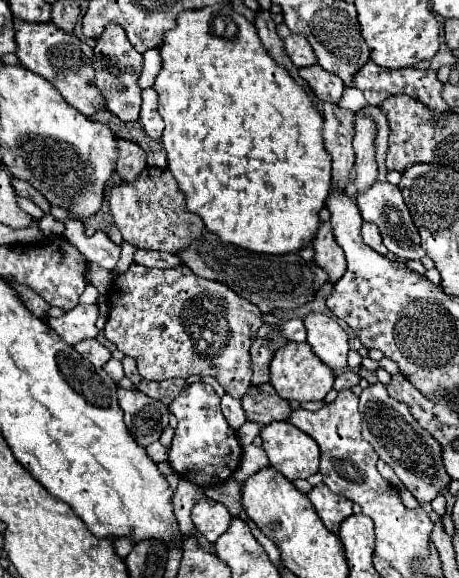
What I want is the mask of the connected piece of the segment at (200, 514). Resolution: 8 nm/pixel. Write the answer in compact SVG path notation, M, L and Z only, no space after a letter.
M198 501L192 509L192 521L196 529L214 545L222 533L228 531L228 525L232 523L230 511L216 501Z

